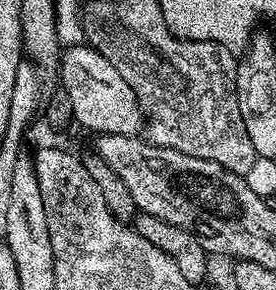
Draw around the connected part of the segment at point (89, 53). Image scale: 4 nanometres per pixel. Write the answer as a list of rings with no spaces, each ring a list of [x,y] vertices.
[[[77,44],[67,47],[61,53],[58,82],[66,92],[66,96],[70,96],[71,102],[74,103],[75,125],[77,127],[85,126],[86,129],[93,130],[93,135],[96,136],[102,134],[136,136],[145,129],[144,112],[140,109],[138,96],[134,96],[134,88],[130,88],[130,84],[126,84],[126,80],[122,80],[122,72],[118,72],[118,68],[114,68],[114,64],[110,64],[110,60],[106,60],[106,56],[98,53],[93,46]]]

